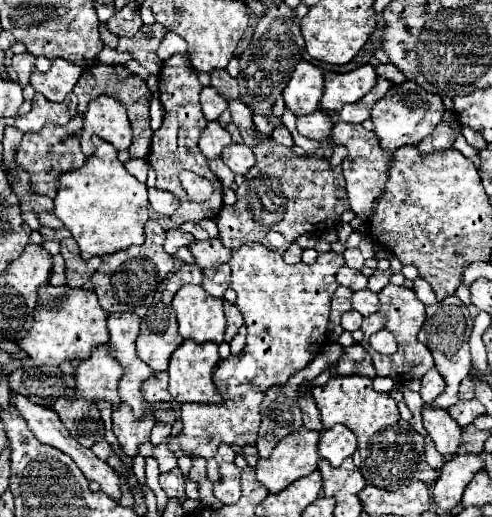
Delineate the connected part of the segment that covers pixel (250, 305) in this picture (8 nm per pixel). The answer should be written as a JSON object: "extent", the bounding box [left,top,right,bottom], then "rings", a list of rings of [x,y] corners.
{"extent":[168,242,344,458],"rings":[[[246,242],[240,248],[232,250],[230,258],[230,268],[232,268],[232,282],[230,286],[236,290],[236,306],[240,308],[244,316],[244,324],[248,328],[246,336],[246,346],[240,354],[234,354],[226,360],[222,360],[214,368],[214,384],[218,388],[218,394],[224,398],[220,404],[184,404],[180,408],[180,418],[182,418],[182,432],[168,442],[168,448],[174,454],[194,454],[200,458],[214,458],[216,450],[220,444],[230,444],[230,446],[254,446],[258,438],[258,428],[260,428],[260,402],[264,400],[264,392],[272,386],[284,386],[288,384],[288,378],[294,376],[298,370],[306,368],[320,348],[328,340],[328,318],[330,318],[330,302],[334,292],[338,290],[336,282],[336,272],[338,268],[344,266],[344,256],[338,252],[324,252],[318,254],[314,264],[286,264],[282,254],[264,248],[258,242]]]}

